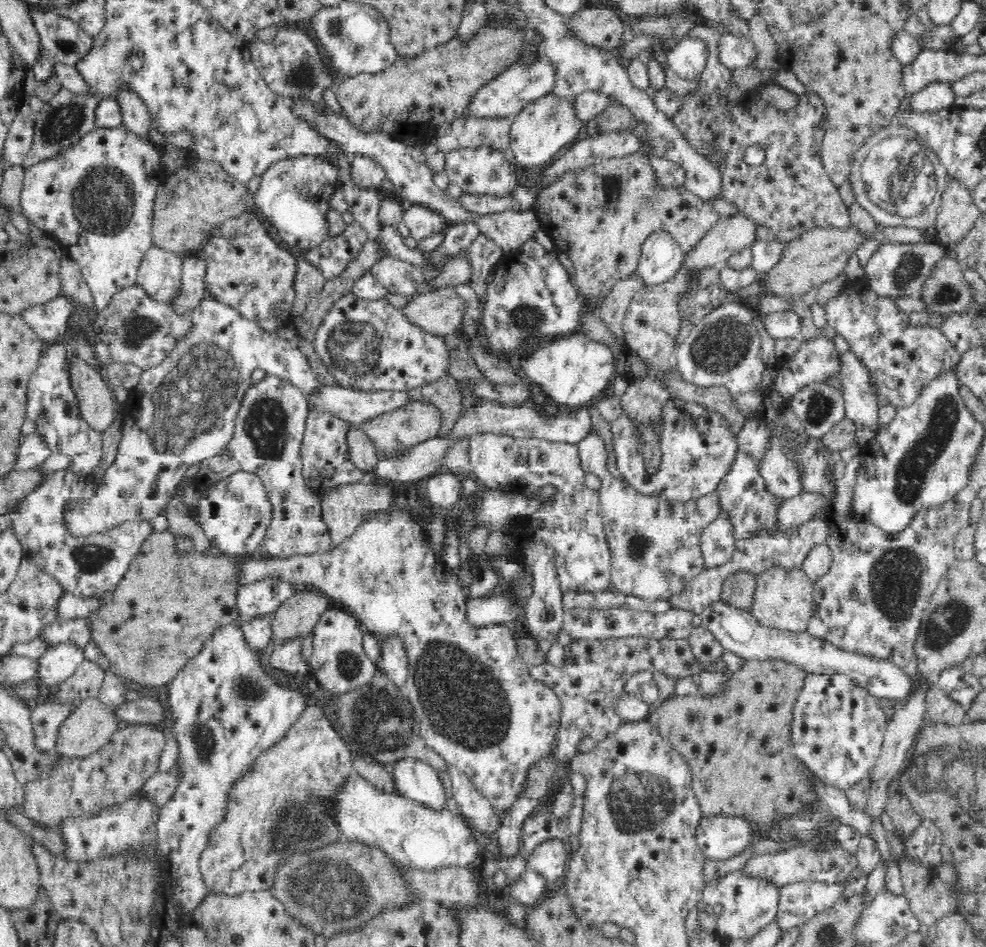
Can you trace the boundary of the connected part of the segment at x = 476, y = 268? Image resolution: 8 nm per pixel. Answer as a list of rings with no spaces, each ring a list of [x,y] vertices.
[[[480,232],[465,252],[468,253],[470,264],[472,264],[472,278],[469,283],[476,294],[483,298],[486,294],[485,284],[491,274],[490,268],[496,266],[496,262],[503,256],[504,250],[490,235]]]

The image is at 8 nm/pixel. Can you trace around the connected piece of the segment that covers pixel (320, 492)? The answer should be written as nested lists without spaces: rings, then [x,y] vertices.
[[[308,402],[306,420],[304,423],[303,441],[301,444],[300,458],[301,471],[304,475],[306,489],[316,497],[324,500],[332,491],[339,491],[343,487],[352,487],[357,483],[369,483],[367,475],[350,460],[348,450],[348,436],[356,427],[347,420],[342,420],[322,405]]]

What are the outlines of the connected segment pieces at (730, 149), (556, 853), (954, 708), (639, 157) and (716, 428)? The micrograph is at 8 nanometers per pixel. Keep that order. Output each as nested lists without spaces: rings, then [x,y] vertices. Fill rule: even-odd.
[[[700,17],[693,25],[692,28],[688,28],[683,36],[683,39],[699,39],[706,44],[706,47],[709,51],[709,58],[707,59],[707,68],[706,71],[702,74],[701,80],[696,84],[694,90],[690,90],[688,94],[678,95],[678,110],[674,112],[674,117],[671,121],[686,135],[688,143],[698,152],[704,159],[710,161],[715,165],[717,171],[720,175],[720,188],[719,194],[724,197],[736,210],[736,214],[742,215],[746,218],[749,218],[756,225],[766,225],[771,227],[774,230],[776,237],[780,239],[796,239],[804,232],[822,225],[834,225],[844,227],[845,225],[852,224],[849,220],[849,212],[847,209],[847,204],[844,202],[843,196],[840,194],[839,186],[830,178],[830,175],[826,172],[822,161],[822,150],[824,143],[824,136],[827,130],[828,124],[828,107],[826,107],[826,101],[814,90],[805,88],[802,92],[793,93],[793,99],[795,103],[793,108],[789,110],[779,110],[774,104],[770,103],[768,100],[762,98],[761,90],[750,90],[750,88],[742,88],[738,82],[736,82],[736,70],[728,66],[722,60],[721,52],[721,41],[725,35],[730,35],[733,32],[731,24],[721,20],[712,20],[710,18]],[[756,144],[761,144],[762,149],[766,151],[766,159],[761,164],[748,164],[746,162],[746,150],[750,146]]]
[[[548,837],[525,856],[527,868],[540,873],[554,885],[555,881],[565,873],[568,858],[566,848],[565,840]]]
[[[929,686],[926,688],[924,702],[925,711],[923,718],[926,723],[950,723],[959,725],[967,721],[965,716],[967,708],[954,702],[938,686]]]
[[[630,150],[625,155],[590,165],[578,174],[566,174],[562,180],[540,192],[540,200],[534,204],[533,210],[538,212],[544,231],[554,241],[555,250],[570,256],[576,273],[575,282],[582,297],[599,301],[610,293],[618,280],[636,271],[640,262],[638,257],[641,244],[653,230],[670,231],[684,252],[699,242],[719,221],[721,216],[714,210],[710,200],[701,199],[681,187],[657,190],[652,182],[649,158],[636,150]],[[577,183],[582,185],[582,190],[577,190]]]
[[[677,397],[666,408],[666,426],[662,436],[664,462],[658,474],[648,475],[644,470],[639,444],[631,434],[631,420],[622,416],[611,426],[616,445],[616,464],[623,478],[639,492],[666,496],[669,500],[698,500],[716,491],[718,481],[727,473],[737,451],[737,439],[732,438],[727,424],[715,412]]]

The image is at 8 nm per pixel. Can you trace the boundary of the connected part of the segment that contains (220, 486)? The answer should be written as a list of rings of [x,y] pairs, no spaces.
[[[239,470],[208,484],[194,508],[195,522],[202,528],[210,544],[218,547],[224,554],[236,558],[257,556],[258,547],[262,544],[269,527],[272,525],[274,507],[270,501],[264,481],[256,472]]]

